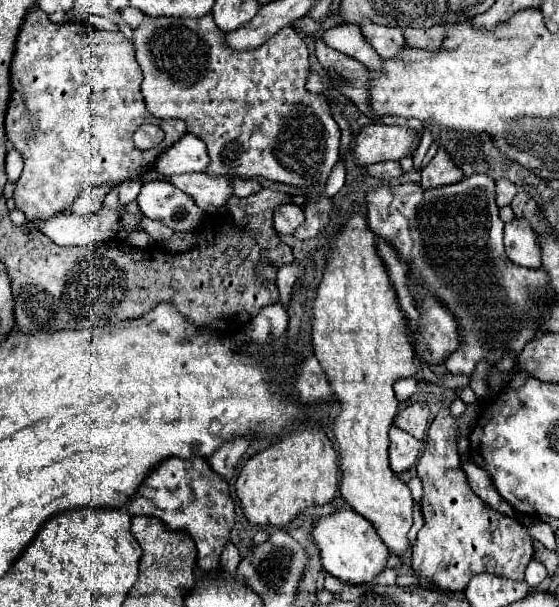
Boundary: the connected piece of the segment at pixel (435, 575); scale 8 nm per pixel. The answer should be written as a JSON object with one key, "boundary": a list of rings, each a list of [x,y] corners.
{"boundary":[[[476,403],[468,405],[460,417],[454,417],[450,413],[450,409],[442,409],[434,417],[434,421],[430,423],[426,449],[418,461],[418,477],[422,479],[422,485],[424,485],[424,497],[420,501],[424,527],[418,531],[416,543],[412,545],[412,569],[424,581],[432,583],[434,587],[448,589],[448,591],[464,591],[468,581],[478,573],[498,573],[500,577],[522,581],[524,569],[534,555],[532,537],[528,535],[526,525],[522,525],[518,519],[512,519],[508,515],[494,511],[470,489],[470,485],[466,481],[466,473],[460,463],[456,439],[458,439],[458,435],[466,437],[472,431],[476,419],[478,419],[478,405]]]}

